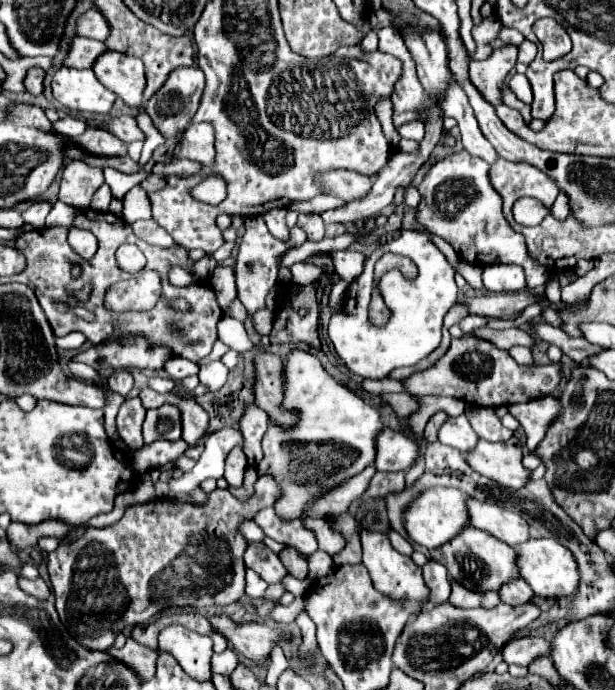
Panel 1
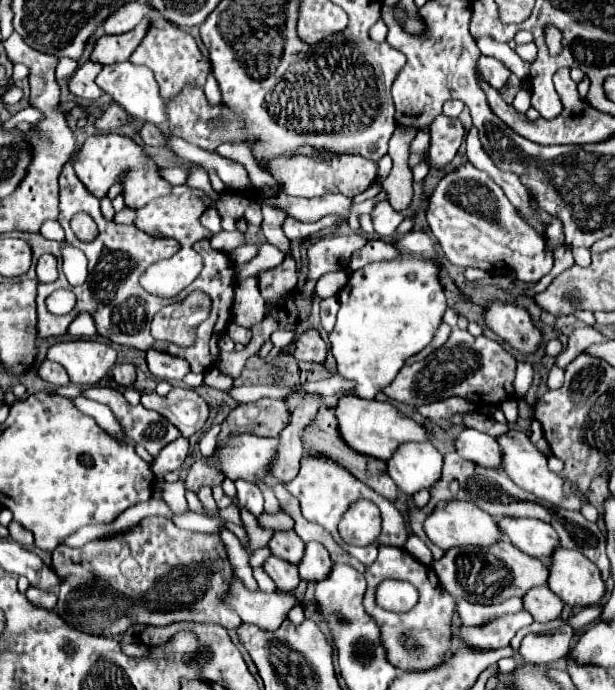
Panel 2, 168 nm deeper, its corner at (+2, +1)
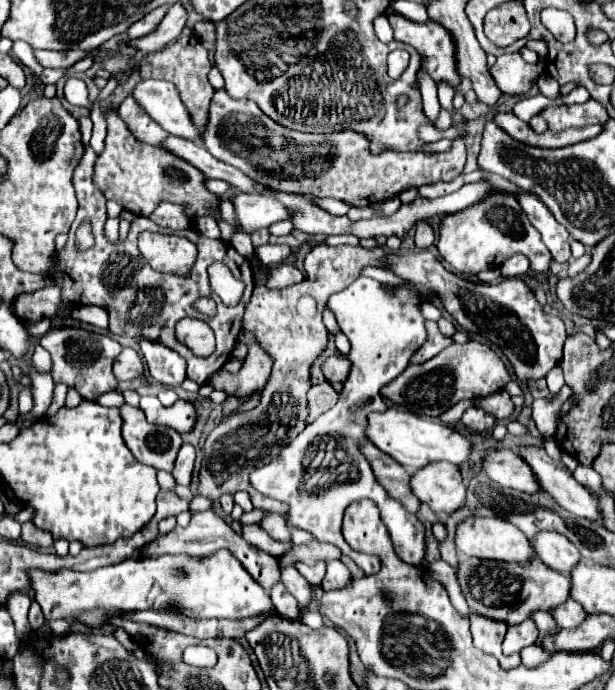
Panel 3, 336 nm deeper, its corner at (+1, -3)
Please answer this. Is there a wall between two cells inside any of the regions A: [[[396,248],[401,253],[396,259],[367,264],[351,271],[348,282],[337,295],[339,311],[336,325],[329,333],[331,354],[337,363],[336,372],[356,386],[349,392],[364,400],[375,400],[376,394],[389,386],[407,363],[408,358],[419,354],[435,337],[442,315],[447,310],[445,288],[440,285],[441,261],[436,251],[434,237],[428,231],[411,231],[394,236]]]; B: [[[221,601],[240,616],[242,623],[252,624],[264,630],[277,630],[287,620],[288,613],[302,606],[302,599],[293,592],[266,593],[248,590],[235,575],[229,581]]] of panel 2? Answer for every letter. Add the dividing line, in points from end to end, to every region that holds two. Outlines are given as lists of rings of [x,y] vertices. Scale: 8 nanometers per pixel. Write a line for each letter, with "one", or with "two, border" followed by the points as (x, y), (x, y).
A: one
B: one

